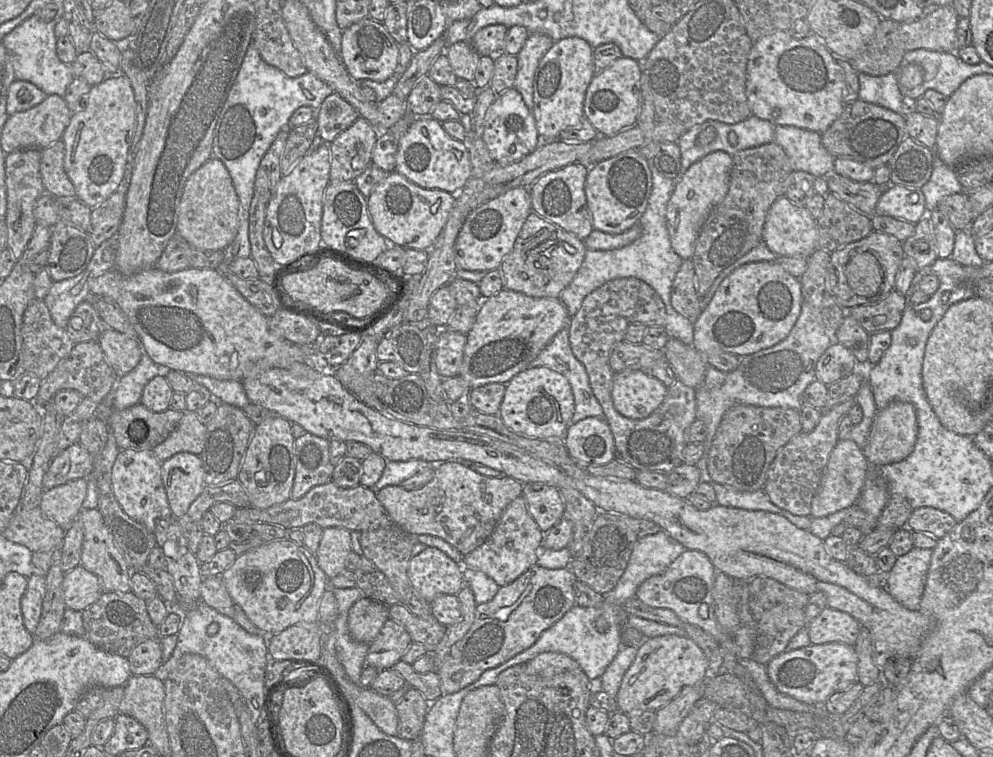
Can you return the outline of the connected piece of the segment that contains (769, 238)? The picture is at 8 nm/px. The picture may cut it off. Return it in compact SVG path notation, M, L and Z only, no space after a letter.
M782 196L767 213L762 242L781 257L809 257L818 248L817 220L805 206L794 205Z

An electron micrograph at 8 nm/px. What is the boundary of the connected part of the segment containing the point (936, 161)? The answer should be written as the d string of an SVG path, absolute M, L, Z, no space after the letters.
M933 151L932 174L921 191L925 197L925 207L928 214L937 209L938 203L945 197L962 193L963 187L958 181L956 168L946 165Z

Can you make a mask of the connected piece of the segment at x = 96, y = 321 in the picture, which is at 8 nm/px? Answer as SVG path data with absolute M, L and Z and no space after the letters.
M90 300L75 308L65 327L75 344L98 340L103 328L103 322Z

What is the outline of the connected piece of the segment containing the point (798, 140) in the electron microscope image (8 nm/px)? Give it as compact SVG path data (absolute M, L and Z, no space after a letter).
M776 126L774 142L783 148L794 172L827 177L834 173L835 158L823 146L821 135L795 126Z

